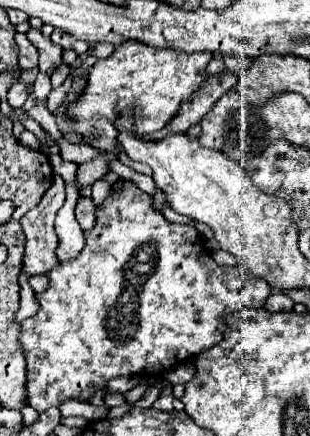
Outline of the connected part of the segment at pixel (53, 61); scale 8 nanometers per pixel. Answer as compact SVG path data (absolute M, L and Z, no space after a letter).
M31 29L27 33L27 37L39 49L39 71L45 73L45 75L53 75L63 65L63 59L61 59L63 49L59 49L59 45L55 45L51 39L43 37L39 29Z

